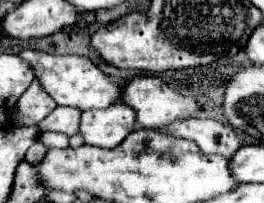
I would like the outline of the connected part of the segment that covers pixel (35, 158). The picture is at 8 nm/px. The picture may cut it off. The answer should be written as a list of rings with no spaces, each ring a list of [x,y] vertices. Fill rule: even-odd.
[[[34,143],[34,147],[30,147],[30,151],[26,153],[26,159],[30,161],[30,163],[34,163],[34,165],[38,165],[38,163],[42,163],[42,159],[44,159],[44,155],[46,155],[46,147],[42,145],[42,143]]]

